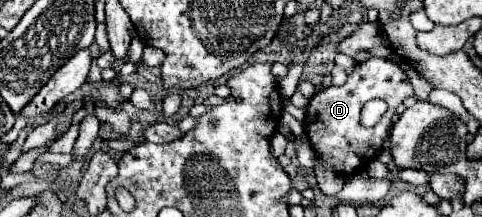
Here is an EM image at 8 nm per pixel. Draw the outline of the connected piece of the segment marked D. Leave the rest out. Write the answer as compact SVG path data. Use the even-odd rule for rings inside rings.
M370 58L366 62L356 64L352 74L348 76L346 84L340 88L324 88L322 92L314 94L308 102L308 112L306 112L306 136L310 140L312 150L316 156L320 156L326 164L334 166L334 170L342 176L352 176L358 174L364 166L364 162L374 160L380 154L382 142L388 136L392 128L392 116L396 114L396 106L404 102L404 98L412 96L410 90L410 80L404 74L402 68L398 68L390 60L382 58ZM380 98L388 104L386 114L380 118L380 122L372 128L362 128L360 126L360 110L368 100Z

